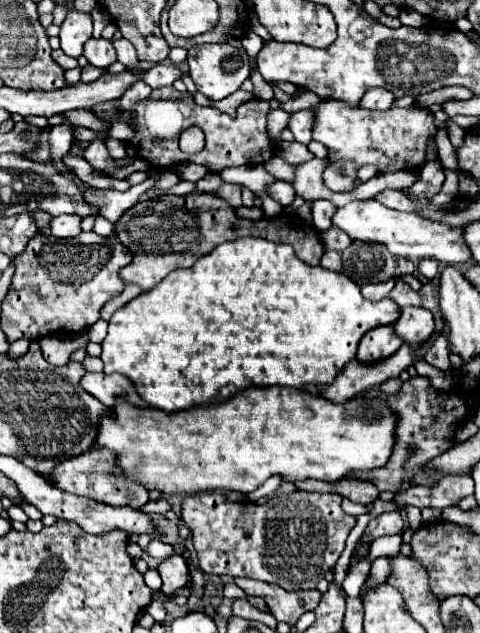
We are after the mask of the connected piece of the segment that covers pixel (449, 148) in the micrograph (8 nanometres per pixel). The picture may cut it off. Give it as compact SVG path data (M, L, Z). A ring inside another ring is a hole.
M442 126L438 127L435 136L435 144L437 146L438 159L442 163L443 167L459 174L460 171L455 149L449 140L446 129Z

